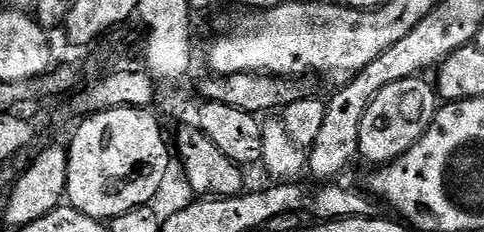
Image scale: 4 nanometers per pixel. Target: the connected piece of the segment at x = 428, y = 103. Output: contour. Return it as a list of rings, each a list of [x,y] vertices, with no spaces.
[[[416,77],[397,81],[381,89],[381,93],[377,93],[377,97],[369,105],[361,121],[359,155],[375,163],[371,165],[386,165],[401,158],[429,129],[437,110],[437,91],[425,80],[426,78]]]

